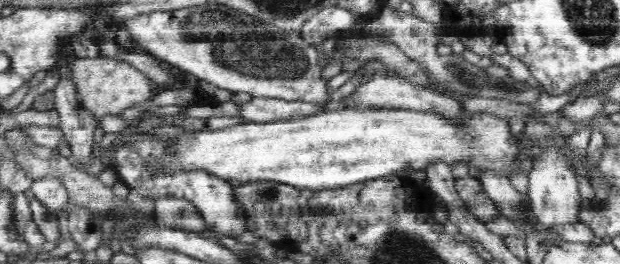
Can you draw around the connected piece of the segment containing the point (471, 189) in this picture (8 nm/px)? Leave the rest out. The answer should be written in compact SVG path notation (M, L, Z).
M474 174L455 177L455 188L466 209L482 223L487 223L500 215L495 203L484 190L483 184Z

